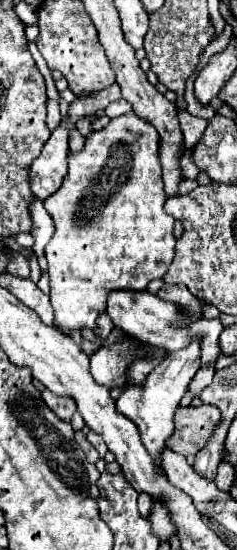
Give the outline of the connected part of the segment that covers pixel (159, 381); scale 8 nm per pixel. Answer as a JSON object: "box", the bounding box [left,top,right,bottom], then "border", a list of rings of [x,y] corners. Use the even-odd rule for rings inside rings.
{"box":[117,336,201,464],"border":[[[195,336],[193,342],[189,346],[185,346],[179,352],[171,352],[163,358],[163,362],[159,366],[155,366],[155,370],[151,370],[151,374],[147,374],[147,378],[141,384],[135,386],[127,386],[123,390],[123,394],[117,400],[117,410],[127,416],[129,420],[135,422],[135,426],[141,432],[141,440],[147,448],[147,452],[155,458],[155,462],[159,464],[159,456],[165,448],[167,438],[173,434],[173,414],[175,408],[179,406],[179,400],[183,398],[183,394],[189,388],[189,382],[193,380],[195,372],[201,368],[201,350],[199,350],[201,342]]]}

